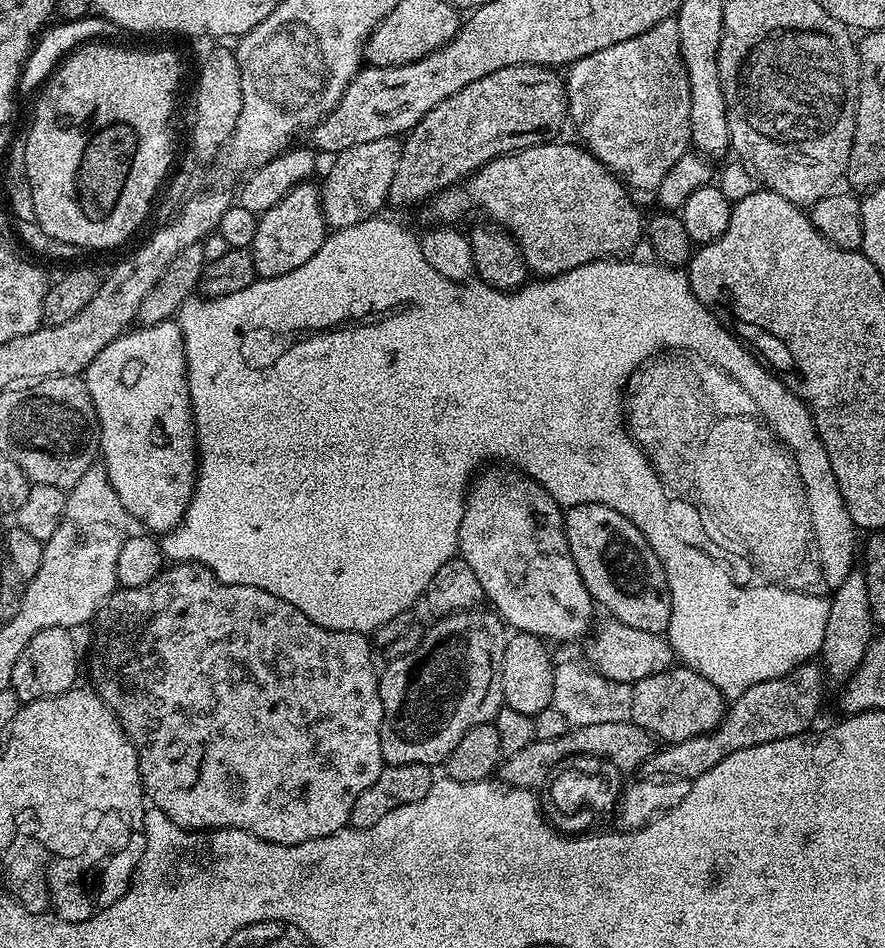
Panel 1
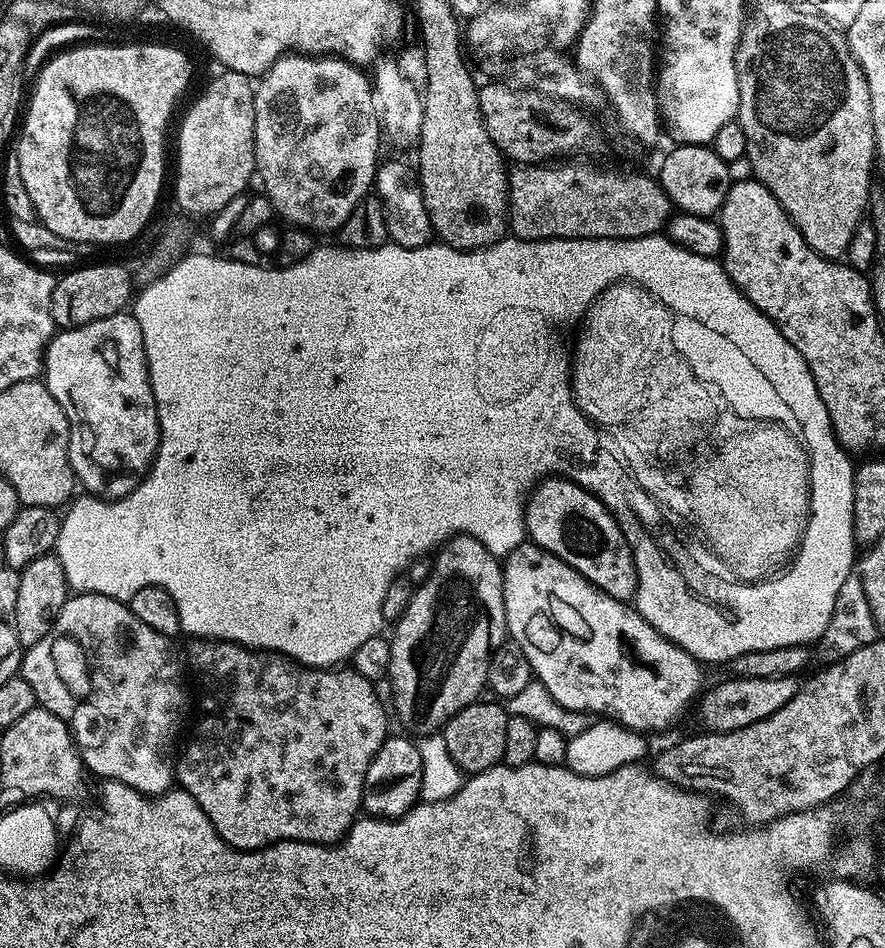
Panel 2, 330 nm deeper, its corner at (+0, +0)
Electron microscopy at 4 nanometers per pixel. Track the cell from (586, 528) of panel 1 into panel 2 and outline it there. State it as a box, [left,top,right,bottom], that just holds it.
[524,474,636,602]

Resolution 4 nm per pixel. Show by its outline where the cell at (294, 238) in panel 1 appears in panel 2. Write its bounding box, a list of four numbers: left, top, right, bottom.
[254,54,382,234]

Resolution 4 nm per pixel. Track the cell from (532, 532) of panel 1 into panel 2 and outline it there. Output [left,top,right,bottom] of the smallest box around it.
[502,544,704,734]

